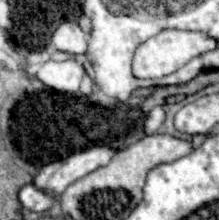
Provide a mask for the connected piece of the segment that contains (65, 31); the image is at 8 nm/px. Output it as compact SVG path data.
M62 22L52 34L52 42L64 54L84 56L88 48L88 34L84 34L76 22Z

